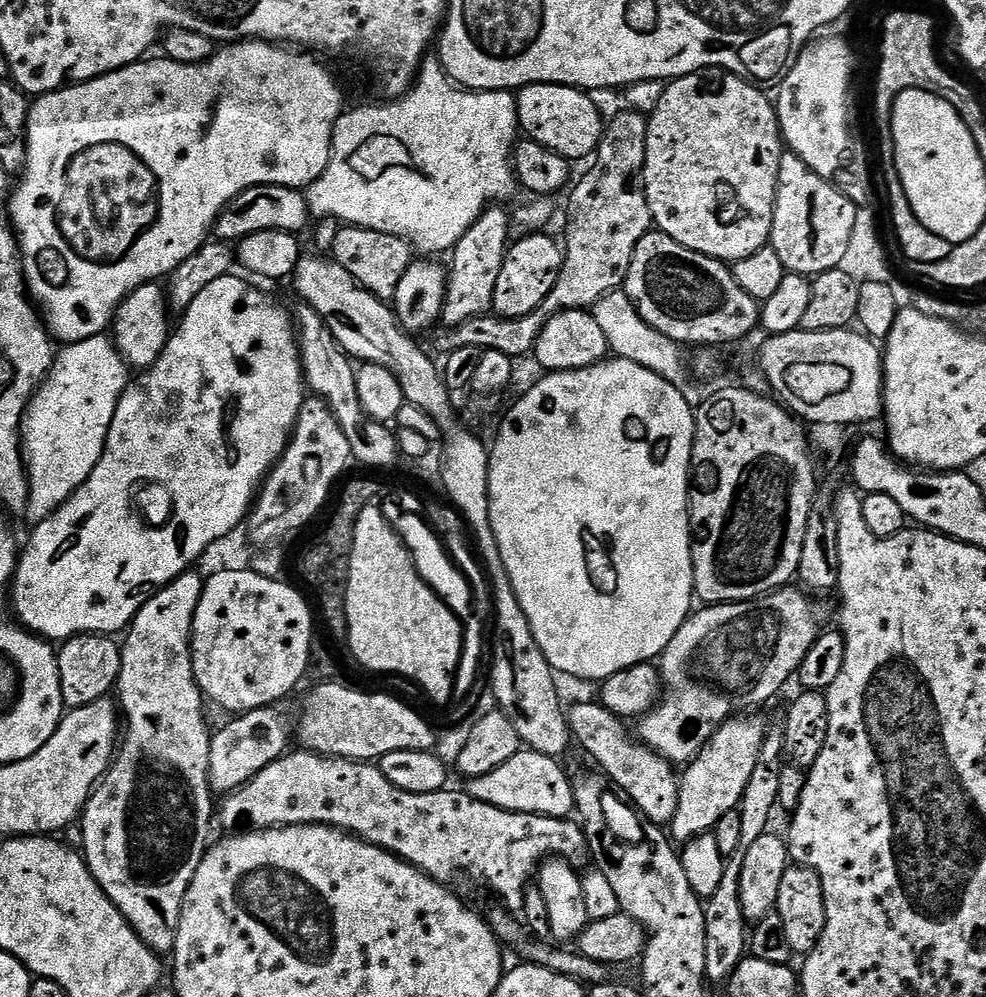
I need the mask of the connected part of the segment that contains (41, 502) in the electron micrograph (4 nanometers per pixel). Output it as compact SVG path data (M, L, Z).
M111 335L86 338L77 344L69 344L59 349L52 371L37 388L32 401L24 411L22 425L22 460L28 473L27 519L38 525L52 512L57 512L90 478L94 466L102 458L110 426L114 422L114 410L130 383L130 369L122 354L116 349L116 341Z

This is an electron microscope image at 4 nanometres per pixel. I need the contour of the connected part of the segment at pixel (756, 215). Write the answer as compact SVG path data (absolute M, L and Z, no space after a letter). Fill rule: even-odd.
M721 71L719 74L701 74L692 72L688 76L677 76L665 87L661 101L657 108L648 116L648 137L646 138L646 162L644 163L644 193L650 206L652 223L661 232L665 232L674 242L694 250L698 254L706 254L715 260L735 262L742 258L750 258L758 250L769 247L772 239L772 223L774 222L774 206L776 205L776 191L778 190L778 170L780 157L786 148L780 134L780 120L776 116L776 105L760 92L753 81L742 76L735 76L733 72Z

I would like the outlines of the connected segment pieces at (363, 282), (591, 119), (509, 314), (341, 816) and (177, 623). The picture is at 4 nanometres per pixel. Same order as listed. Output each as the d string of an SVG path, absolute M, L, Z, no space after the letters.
M341 226L338 234L334 234L330 256L338 266L342 266L342 270L346 270L346 274L350 274L350 278L354 278L354 282L358 282L367 292L385 302L392 301L398 290L398 282L402 282L402 274L406 274L408 267L414 263L414 249L407 240L390 234L382 234L378 230L351 226Z
M528 84L519 89L516 96L516 118L523 135L527 139L554 150L559 156L566 157L569 162L576 162L583 156L591 157L595 153L601 138L604 136L606 123L605 118L600 116L597 106L591 102L587 91L571 88L565 84Z
M537 234L527 236L521 240L515 241L509 247L507 254L502 262L502 274L498 274L498 286L494 286L494 302L492 303L492 312L504 320L510 318L522 318L529 316L536 307L550 294L550 290L556 285L556 279L560 276L560 267L564 261L564 254L559 243L551 240L551 235Z
M292 750L263 768L249 784L227 793L223 797L224 805L221 808L219 805L218 820L232 828L228 830L290 828L299 824L325 824L327 828L338 828L341 832L359 836L368 844L393 852L439 884L455 885L459 872L464 876L473 876L474 879L488 884L489 890L500 899L497 901L513 914L523 909L524 892L533 883L536 873L540 871L540 865L545 860L549 857L573 858L572 856L585 851L584 831L575 819L507 812L498 806L478 802L468 795L467 791L452 791L410 794L386 782L375 763L342 760L335 756L320 756L317 752Z
M189 570L174 578L170 583L163 585L159 590L153 591L149 595L147 602L140 607L138 614L132 619L132 623L126 629L126 635L122 640L120 650L120 676L116 679L115 695L120 695L118 708L122 713L122 739L119 741L116 754L112 758L112 764L108 771L104 773L99 784L92 789L92 794L88 798L88 805L84 807L82 813L82 855L87 863L88 869L92 871L92 876L102 886L102 890L118 906L118 910L127 918L128 925L150 946L157 954L171 953L176 946L176 935L180 925L180 915L182 914L182 902L186 898L186 890L202 862L204 853L210 847L208 840L208 823L214 820L214 804L212 799L214 793L208 786L208 767L210 766L210 742L212 732L208 728L208 720L204 717L205 697L196 685L196 675L192 669L192 623L194 614L198 610L198 602L204 593L203 575L199 576L196 570Z

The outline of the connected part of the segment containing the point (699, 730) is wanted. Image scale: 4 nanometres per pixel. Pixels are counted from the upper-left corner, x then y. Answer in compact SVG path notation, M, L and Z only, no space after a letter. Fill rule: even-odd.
M789 586L782 588L778 592L770 592L766 596L759 596L756 600L742 600L735 604L709 604L701 607L699 610L693 611L688 617L688 621L678 630L678 634L674 634L674 638L670 638L670 642L664 647L664 651L658 657L658 671L660 673L660 683L662 685L662 699L657 703L652 711L647 712L639 721L640 733L638 739L640 743L645 744L647 748L668 761L673 766L687 766L702 751L713 734L728 720L733 719L734 714L748 714L756 710L759 704L767 702L771 696L776 696L784 688L784 683L788 679L795 677L800 671L800 663L806 658L806 654L810 650L810 646L814 646L816 637L822 631L820 620L816 617L816 608L807 600L809 597L805 595L799 587Z

